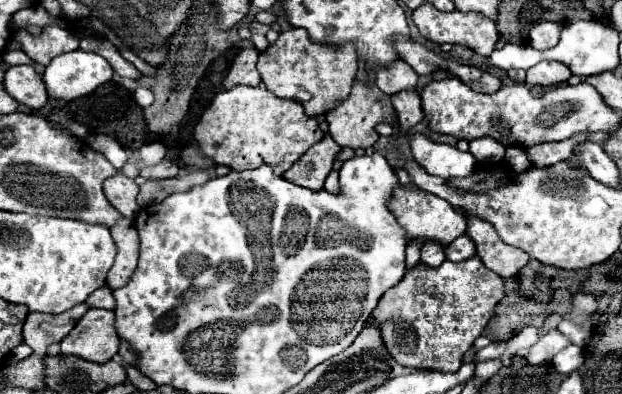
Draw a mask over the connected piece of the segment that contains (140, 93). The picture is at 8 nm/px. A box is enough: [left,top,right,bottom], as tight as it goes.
[134,87,154,108]

